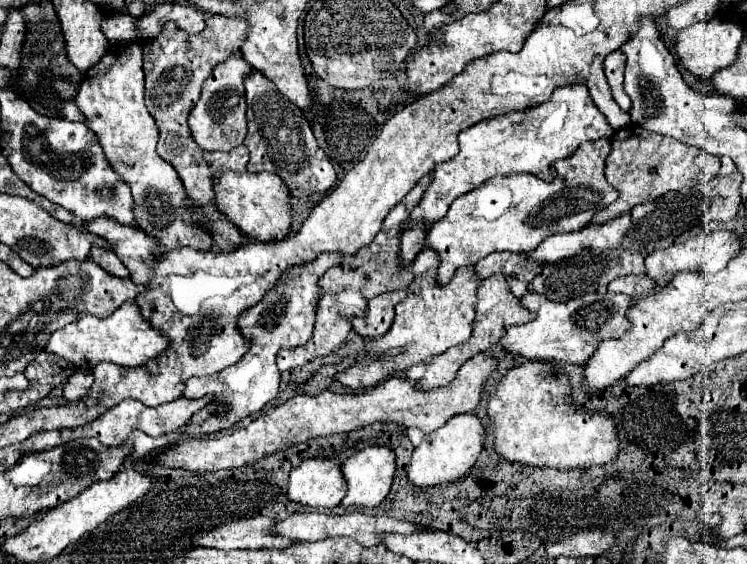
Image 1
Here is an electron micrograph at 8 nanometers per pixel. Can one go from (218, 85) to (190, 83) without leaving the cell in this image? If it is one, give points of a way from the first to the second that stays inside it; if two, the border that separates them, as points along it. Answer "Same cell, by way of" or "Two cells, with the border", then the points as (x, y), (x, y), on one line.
Two cells, with the border (240, 52), (232, 53), (225, 61), (218, 63), (212, 69), (210, 78), (204, 81), (200, 100), (194, 105), (188, 117), (188, 125), (194, 138)

